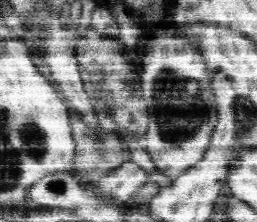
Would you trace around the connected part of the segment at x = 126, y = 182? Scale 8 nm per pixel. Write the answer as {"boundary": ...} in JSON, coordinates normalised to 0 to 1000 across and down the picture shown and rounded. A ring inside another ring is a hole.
{"boundary":[[[502,721],[471,757],[440,766],[424,793],[409,793],[393,811],[385,847],[424,883],[486,901],[518,865],[541,865],[549,847],[564,847],[580,820],[588,820],[588,775],[556,748],[541,748],[533,730]]]}

